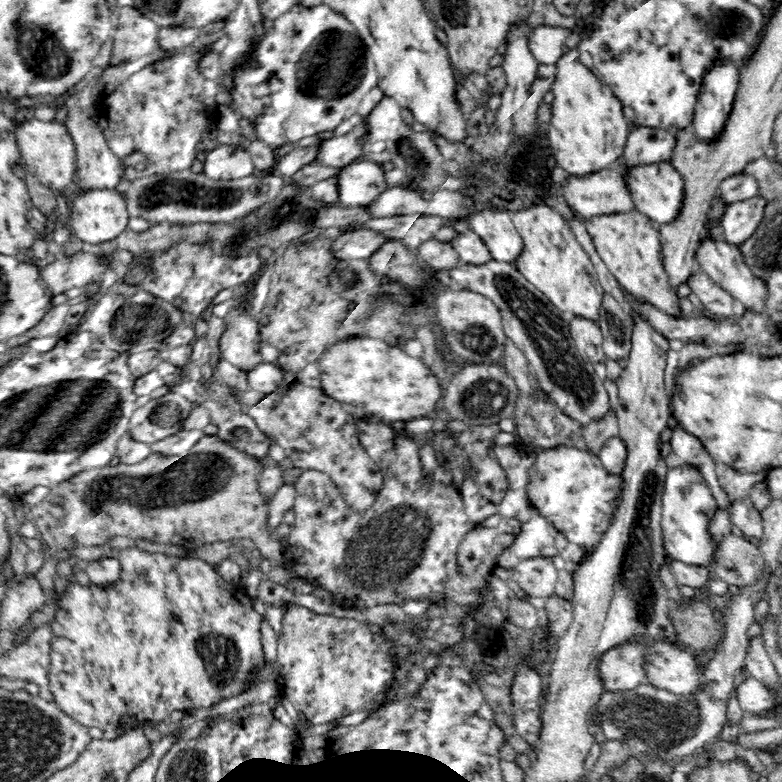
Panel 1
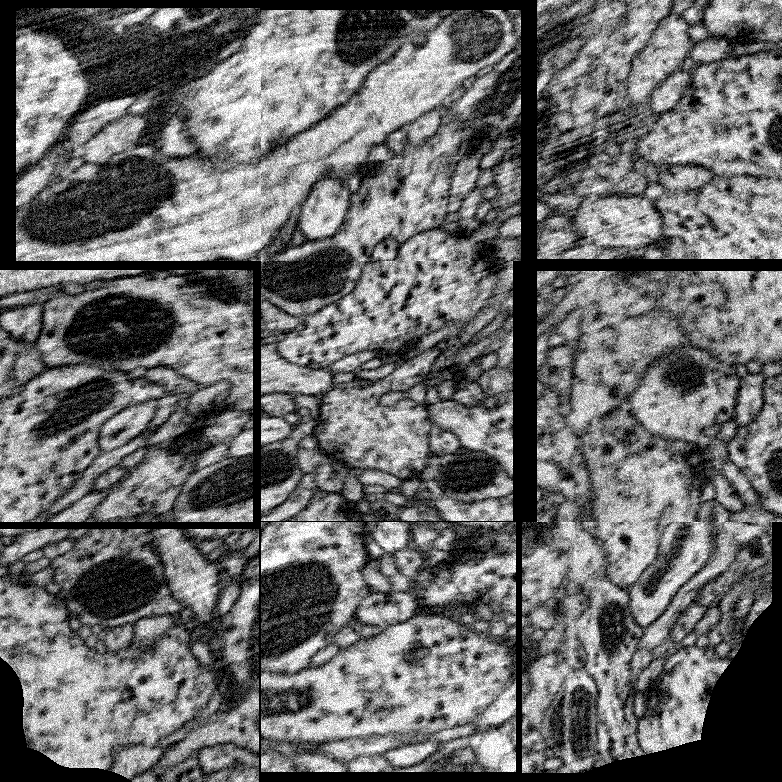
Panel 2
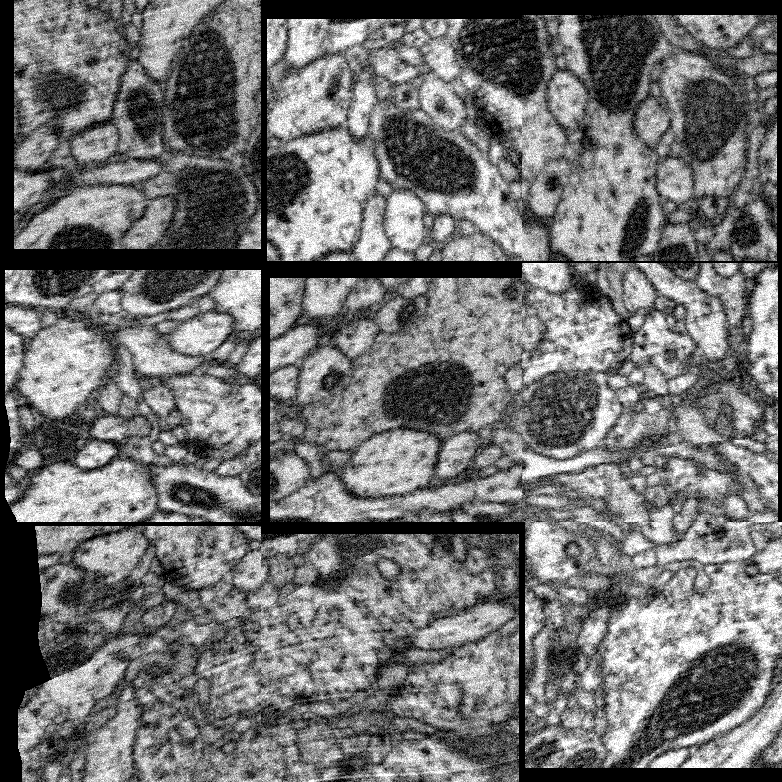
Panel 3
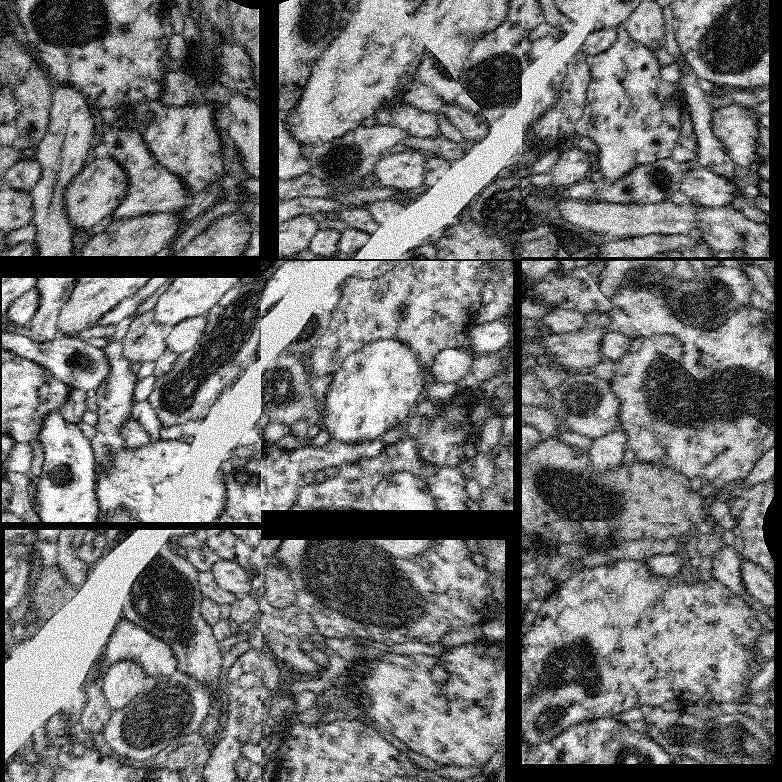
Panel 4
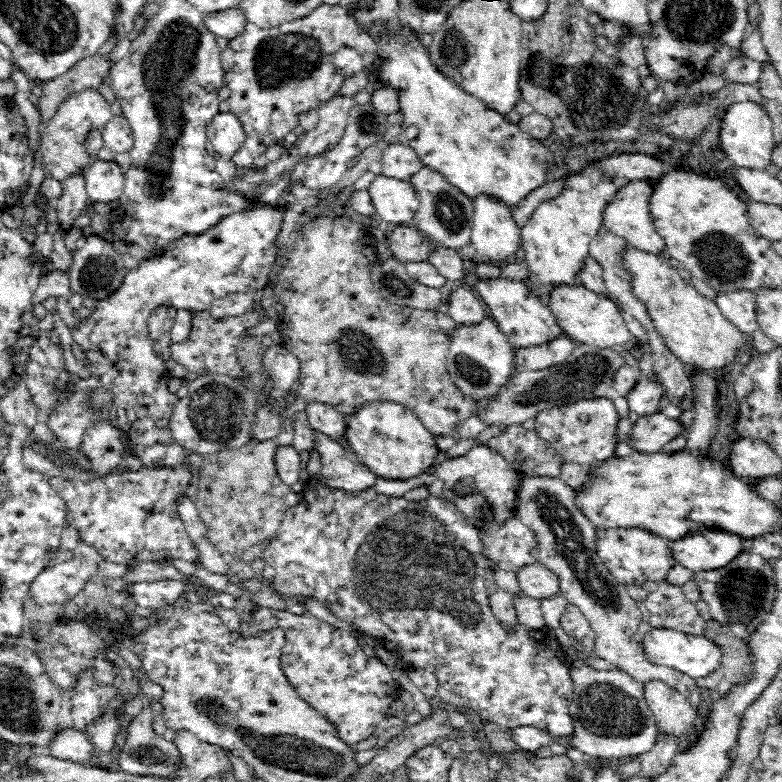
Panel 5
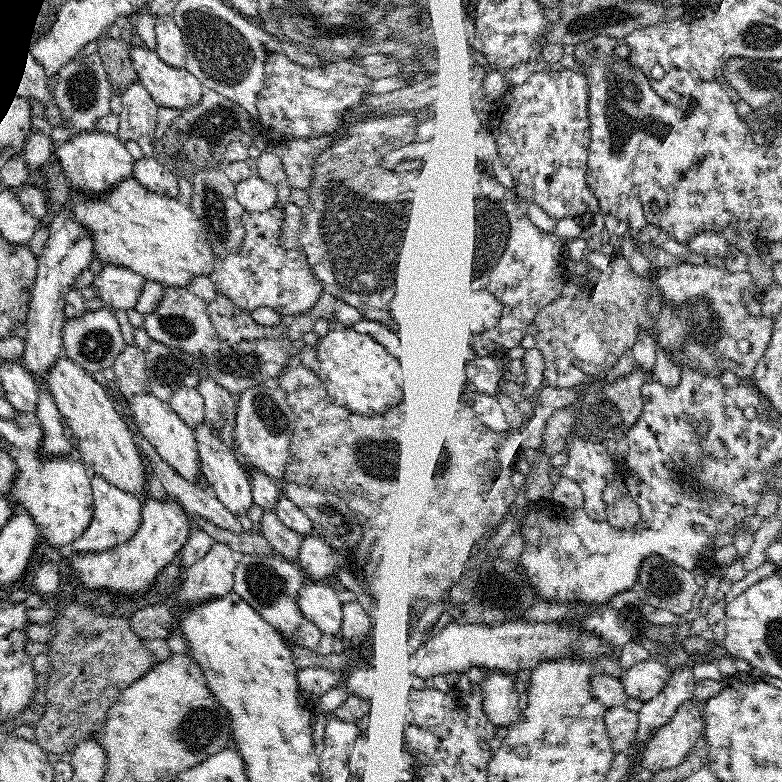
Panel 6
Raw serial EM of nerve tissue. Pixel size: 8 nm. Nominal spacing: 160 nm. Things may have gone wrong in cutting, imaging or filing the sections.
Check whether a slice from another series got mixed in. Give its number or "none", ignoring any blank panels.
2

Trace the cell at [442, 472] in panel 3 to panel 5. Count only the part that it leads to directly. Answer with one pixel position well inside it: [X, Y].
[326, 419]

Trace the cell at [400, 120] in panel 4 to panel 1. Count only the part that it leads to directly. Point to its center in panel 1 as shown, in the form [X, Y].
[344, 151]

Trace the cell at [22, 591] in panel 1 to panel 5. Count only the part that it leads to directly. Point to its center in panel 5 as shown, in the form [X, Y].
[64, 582]

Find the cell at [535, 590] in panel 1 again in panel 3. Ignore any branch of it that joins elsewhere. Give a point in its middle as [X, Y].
[256, 570]

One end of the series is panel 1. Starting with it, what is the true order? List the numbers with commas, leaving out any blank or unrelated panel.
1, 4, 6, 5, 3

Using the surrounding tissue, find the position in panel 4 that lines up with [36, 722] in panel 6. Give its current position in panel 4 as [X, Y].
[175, 0]

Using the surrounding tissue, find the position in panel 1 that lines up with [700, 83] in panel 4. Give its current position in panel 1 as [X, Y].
[79, 94]

